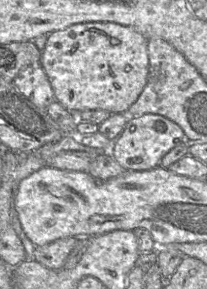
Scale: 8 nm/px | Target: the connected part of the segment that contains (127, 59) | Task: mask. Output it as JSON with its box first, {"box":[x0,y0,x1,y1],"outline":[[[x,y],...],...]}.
{"box":[40,22,149,113],"outline":[[[86,22],[47,35],[40,64],[52,86],[55,100],[68,111],[105,110],[126,113],[147,84],[149,74],[148,39],[135,29],[113,22]]]}

